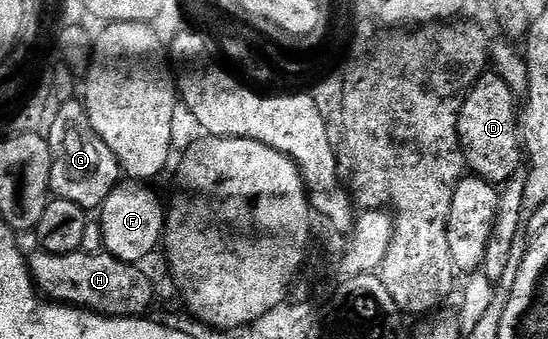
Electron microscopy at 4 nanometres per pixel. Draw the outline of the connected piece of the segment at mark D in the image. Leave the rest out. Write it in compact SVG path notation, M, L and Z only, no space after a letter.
M494 70L487 71L478 79L466 101L462 103L458 119L458 133L462 153L473 175L481 176L488 183L502 186L520 172L524 164L524 140L520 135L520 108L514 105L516 95L504 78Z

